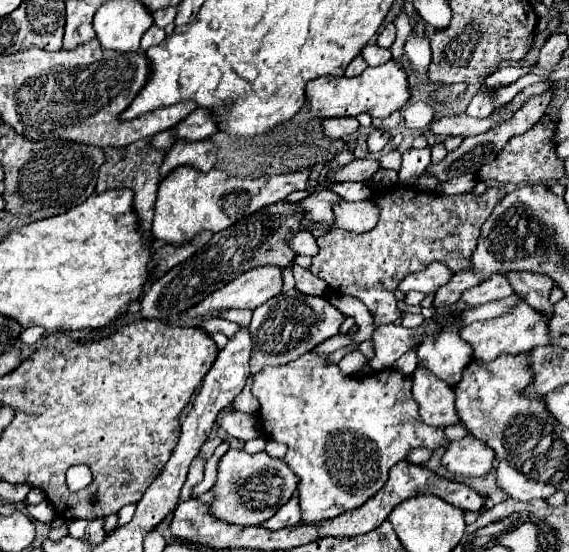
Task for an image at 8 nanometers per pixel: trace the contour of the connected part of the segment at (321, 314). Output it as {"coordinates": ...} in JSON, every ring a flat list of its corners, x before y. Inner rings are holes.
{"coordinates":[[299,290,281,292,273,296,257,310,253,310,253,318,249,324,253,352,251,352,251,376,261,372,265,366,283,366,297,360,301,354,313,350,319,342,339,334,339,326,345,316,331,306,325,298,319,296,303,296]]}

